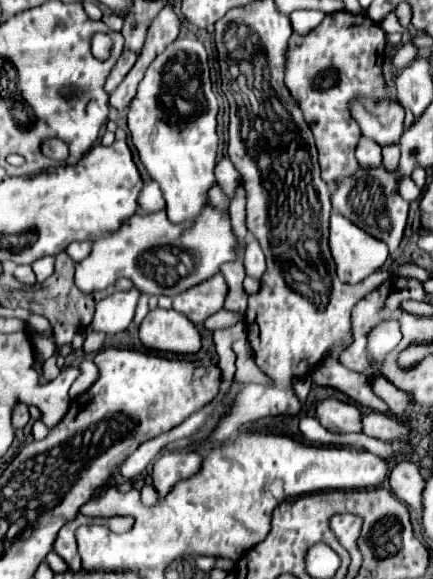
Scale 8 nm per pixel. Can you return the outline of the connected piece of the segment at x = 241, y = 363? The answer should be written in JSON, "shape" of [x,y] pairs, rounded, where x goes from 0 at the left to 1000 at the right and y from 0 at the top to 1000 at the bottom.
{"shape":[[[540,589],[536,592],[536,603],[545,610],[545,648],[540,655],[550,661],[568,661],[568,658],[596,658],[596,661],[624,661],[600,641],[596,634],[587,630],[587,617],[582,617],[582,603],[577,596],[564,589],[564,592],[550,592]]]}

